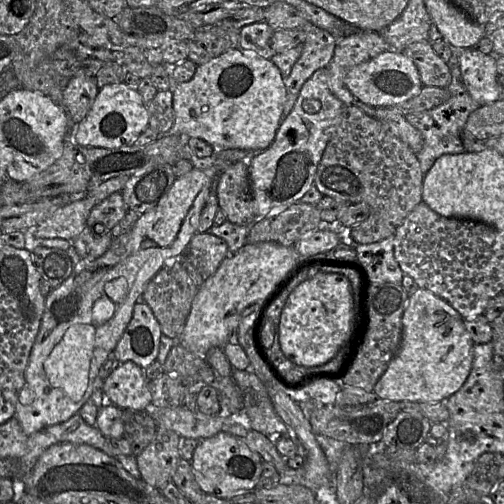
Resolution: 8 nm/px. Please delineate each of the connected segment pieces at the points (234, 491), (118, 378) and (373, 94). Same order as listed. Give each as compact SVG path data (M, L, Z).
M220 432L199 440L191 462L193 475L200 489L208 495L229 500L235 495L254 491L262 473L260 455L236 436Z
M134 362L119 363L102 382L101 390L107 403L130 411L153 408L152 395L144 377L144 370Z
M389 50L354 66L345 77L345 85L356 100L372 107L392 107L415 96L423 88L419 71L401 51Z

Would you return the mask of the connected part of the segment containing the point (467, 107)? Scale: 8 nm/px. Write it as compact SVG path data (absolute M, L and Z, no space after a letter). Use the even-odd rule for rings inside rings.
M452 78L446 89L449 91L450 96L445 103L424 112L405 116L407 121L418 129L423 137L423 147L416 154L416 157L424 175L440 156L465 152L460 139L461 133L469 115L479 107L479 104L471 97L463 83L454 81Z

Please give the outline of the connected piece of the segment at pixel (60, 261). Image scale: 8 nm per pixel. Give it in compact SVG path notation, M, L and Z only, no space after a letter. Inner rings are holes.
M38 246L31 255L40 278L52 289L61 285L73 271L72 262L64 250Z

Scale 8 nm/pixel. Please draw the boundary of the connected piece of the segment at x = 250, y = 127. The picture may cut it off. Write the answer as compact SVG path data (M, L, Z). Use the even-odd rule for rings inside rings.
M240 47L228 50L197 66L196 73L190 81L177 84L173 91L175 122L168 134L202 139L212 145L215 152L224 149L252 152L266 150L274 142L281 124L285 94L284 79L270 59L264 59Z

